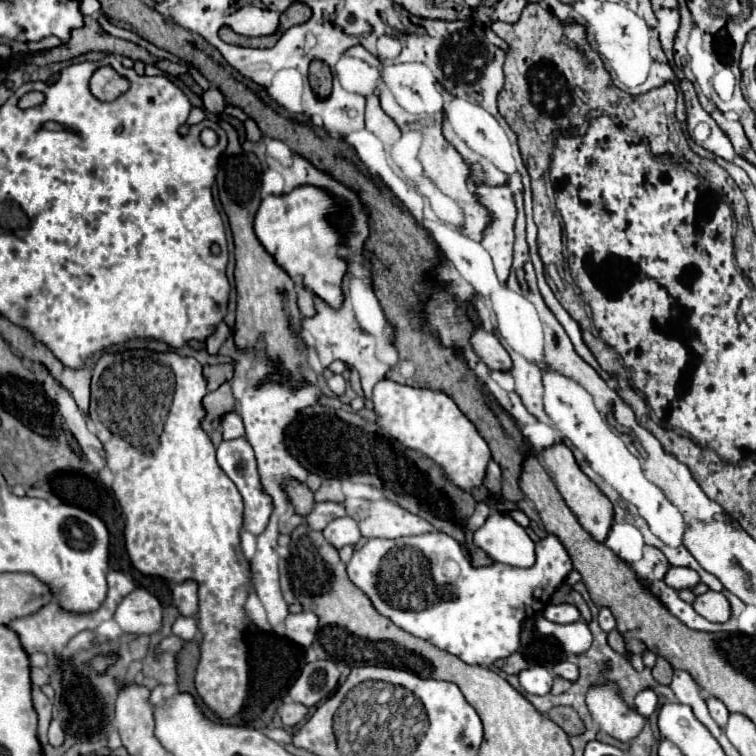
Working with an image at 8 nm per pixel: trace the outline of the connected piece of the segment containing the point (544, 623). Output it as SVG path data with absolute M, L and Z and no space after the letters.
M539 612L535 618L535 626L543 636L555 636L561 642L563 650L567 650L567 654L571 656L585 654L593 642L591 632L583 620L569 622L569 624L557 624L557 622L547 620L543 612Z

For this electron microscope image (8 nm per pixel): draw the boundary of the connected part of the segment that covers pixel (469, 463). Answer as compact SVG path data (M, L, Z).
M381 380L375 386L375 414L377 424L395 440L411 450L419 450L441 466L443 474L461 490L469 492L475 486L483 484L487 462L491 452L487 442L479 436L477 428L459 412L457 404L443 392L411 388L397 384L393 380Z

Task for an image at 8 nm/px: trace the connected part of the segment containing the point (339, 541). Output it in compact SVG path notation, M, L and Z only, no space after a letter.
M343 516L343 518L335 518L333 522L329 522L327 528L323 530L323 536L327 538L327 542L333 548L341 550L347 544L355 546L361 538L361 532L359 532L359 526L355 524L355 520L351 520L349 516Z

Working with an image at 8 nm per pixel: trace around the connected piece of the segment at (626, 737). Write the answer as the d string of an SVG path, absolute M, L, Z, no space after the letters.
M613 684L593 686L587 694L587 708L599 730L619 742L635 740L645 726L645 718L631 712L631 708L619 698L619 690Z

